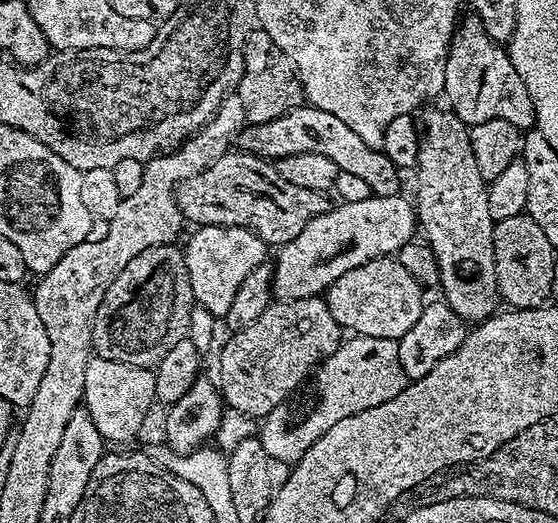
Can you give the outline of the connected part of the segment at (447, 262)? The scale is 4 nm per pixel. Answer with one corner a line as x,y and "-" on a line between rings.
446,107
430,109
422,121
420,117
420,125
424,132
416,162
416,221
426,228
424,241
438,260
438,285
446,304
467,323
485,321
494,316
500,305
494,254
496,223
488,211
488,183
480,175
469,128
455,113

